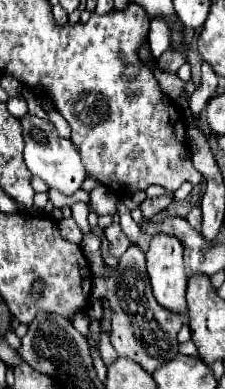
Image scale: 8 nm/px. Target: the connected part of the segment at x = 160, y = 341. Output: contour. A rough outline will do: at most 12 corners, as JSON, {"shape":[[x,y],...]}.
{"shape":[[139,247],[93,297],[111,345],[153,373],[179,355],[183,317],[157,305]]}

